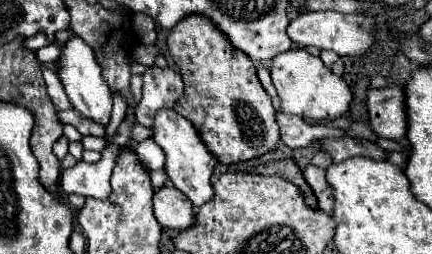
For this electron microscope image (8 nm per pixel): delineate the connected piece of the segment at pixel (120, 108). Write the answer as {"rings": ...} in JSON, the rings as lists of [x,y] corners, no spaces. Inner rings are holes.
{"rings":[[[113,94],[113,107],[111,112],[111,120],[109,126],[105,128],[106,136],[109,138],[114,135],[120,124],[125,118],[125,110],[127,110],[127,102],[119,96]]]}

